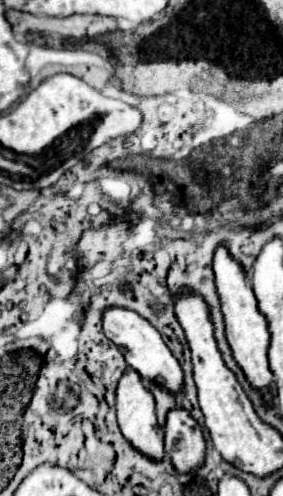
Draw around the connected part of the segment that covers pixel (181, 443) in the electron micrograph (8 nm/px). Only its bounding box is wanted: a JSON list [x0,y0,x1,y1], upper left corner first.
[164,408,206,472]

